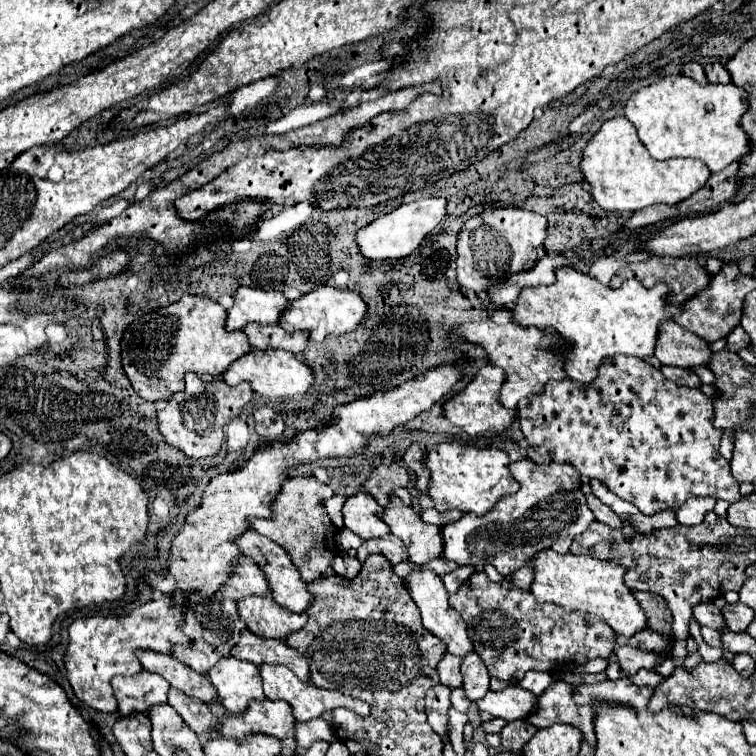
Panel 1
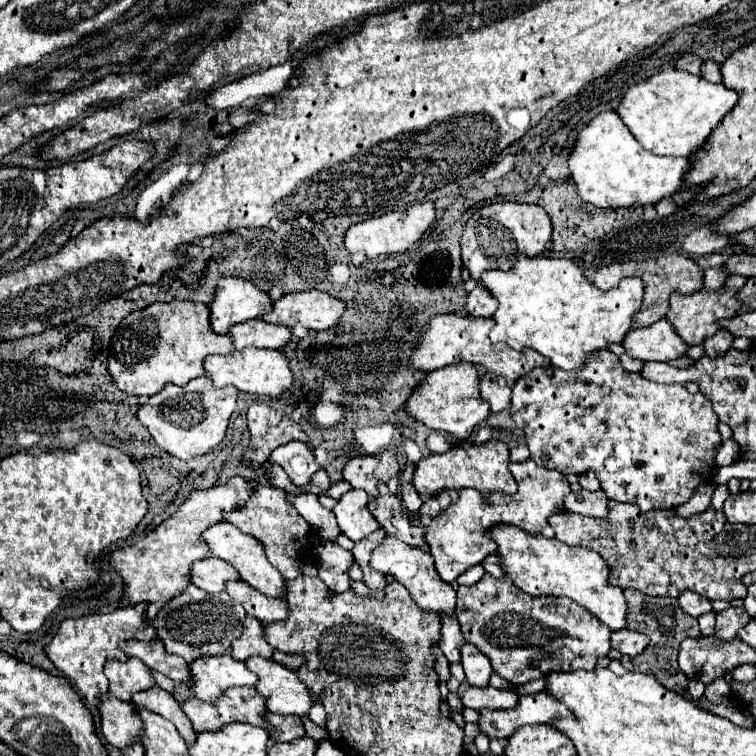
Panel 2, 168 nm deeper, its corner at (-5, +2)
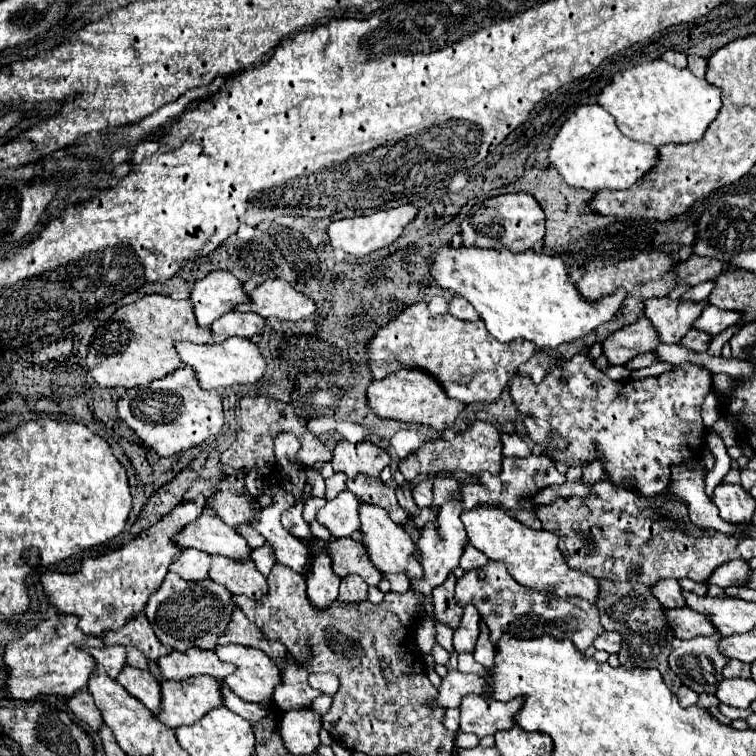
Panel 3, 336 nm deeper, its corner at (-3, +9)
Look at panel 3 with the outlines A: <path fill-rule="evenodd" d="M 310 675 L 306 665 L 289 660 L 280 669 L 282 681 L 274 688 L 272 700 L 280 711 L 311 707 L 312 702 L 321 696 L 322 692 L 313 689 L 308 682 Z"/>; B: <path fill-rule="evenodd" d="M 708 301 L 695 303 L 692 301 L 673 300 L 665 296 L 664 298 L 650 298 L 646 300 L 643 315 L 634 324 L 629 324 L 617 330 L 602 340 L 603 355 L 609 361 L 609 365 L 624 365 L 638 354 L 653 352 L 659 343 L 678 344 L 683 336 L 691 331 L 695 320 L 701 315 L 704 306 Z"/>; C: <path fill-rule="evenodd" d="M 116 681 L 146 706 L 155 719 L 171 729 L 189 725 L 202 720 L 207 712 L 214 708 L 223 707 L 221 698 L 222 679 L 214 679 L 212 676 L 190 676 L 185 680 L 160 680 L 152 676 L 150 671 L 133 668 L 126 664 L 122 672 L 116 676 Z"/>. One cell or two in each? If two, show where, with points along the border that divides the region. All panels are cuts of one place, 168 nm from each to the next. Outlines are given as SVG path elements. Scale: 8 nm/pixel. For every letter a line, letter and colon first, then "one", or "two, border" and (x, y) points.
A: one
B: two, border (643, 316), (652, 325), (660, 342)
C: two, border (160, 682), (160, 705), (155, 713)

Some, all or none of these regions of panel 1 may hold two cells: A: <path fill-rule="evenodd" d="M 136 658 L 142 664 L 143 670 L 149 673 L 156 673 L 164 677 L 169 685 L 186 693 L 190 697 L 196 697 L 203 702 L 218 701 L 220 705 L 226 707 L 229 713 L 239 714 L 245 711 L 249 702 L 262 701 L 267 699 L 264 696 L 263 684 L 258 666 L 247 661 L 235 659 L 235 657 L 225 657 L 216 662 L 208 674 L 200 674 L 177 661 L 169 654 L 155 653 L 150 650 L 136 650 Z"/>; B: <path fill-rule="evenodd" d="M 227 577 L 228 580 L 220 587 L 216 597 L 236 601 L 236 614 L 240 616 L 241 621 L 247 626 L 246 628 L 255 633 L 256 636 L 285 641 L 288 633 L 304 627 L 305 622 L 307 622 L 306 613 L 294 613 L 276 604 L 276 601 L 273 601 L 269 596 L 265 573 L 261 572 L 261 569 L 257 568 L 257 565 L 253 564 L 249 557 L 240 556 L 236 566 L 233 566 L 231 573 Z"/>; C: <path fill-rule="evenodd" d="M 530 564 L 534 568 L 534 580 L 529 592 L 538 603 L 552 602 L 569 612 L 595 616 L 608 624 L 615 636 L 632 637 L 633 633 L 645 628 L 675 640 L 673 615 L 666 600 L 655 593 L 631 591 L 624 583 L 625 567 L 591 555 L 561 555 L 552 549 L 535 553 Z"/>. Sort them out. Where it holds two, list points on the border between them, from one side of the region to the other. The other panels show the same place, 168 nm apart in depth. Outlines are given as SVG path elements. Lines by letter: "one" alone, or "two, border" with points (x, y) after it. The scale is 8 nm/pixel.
A: two, border (205, 674), (216, 695), (216, 700)
B: two, border (268, 596), (243, 596), (236, 601)
C: two, border (633, 592), (631, 594), (645, 614), (645, 627)

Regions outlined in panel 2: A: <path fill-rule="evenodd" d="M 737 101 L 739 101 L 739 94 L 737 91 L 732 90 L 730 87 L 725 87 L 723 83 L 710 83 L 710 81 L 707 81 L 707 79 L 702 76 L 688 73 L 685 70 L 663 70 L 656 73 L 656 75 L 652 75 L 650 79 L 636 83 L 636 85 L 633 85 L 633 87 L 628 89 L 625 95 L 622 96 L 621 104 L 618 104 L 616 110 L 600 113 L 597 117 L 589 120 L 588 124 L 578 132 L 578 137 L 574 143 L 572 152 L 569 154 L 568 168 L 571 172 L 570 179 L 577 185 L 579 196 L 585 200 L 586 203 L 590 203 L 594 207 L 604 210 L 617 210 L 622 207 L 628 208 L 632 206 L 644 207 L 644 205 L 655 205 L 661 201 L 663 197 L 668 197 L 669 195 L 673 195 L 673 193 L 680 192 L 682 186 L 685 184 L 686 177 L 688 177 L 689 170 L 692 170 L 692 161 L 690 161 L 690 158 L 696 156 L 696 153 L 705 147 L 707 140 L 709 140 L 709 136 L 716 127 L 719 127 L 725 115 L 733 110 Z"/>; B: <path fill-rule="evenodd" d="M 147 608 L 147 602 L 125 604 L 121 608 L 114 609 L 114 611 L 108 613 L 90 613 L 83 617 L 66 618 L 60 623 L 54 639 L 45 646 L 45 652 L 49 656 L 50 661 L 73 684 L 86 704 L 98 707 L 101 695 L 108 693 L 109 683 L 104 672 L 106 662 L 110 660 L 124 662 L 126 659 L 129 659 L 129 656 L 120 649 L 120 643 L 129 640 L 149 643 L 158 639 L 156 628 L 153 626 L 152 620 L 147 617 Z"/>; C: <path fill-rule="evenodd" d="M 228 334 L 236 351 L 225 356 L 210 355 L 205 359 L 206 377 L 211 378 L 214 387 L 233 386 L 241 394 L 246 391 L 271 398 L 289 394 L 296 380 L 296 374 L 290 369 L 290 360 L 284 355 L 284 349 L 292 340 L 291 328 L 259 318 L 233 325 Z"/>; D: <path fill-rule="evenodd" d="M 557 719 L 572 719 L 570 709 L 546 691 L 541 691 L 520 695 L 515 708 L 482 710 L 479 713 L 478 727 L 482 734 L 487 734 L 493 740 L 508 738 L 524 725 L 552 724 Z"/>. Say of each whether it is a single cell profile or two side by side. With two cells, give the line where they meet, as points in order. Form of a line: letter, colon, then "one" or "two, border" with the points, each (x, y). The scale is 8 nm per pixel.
A: two, border (616, 109), (622, 122), (644, 148), (657, 155), (684, 156), (689, 158)
B: one
C: two, border (236, 350), (248, 346), (258, 346), (278, 349), (283, 352)
D: one

